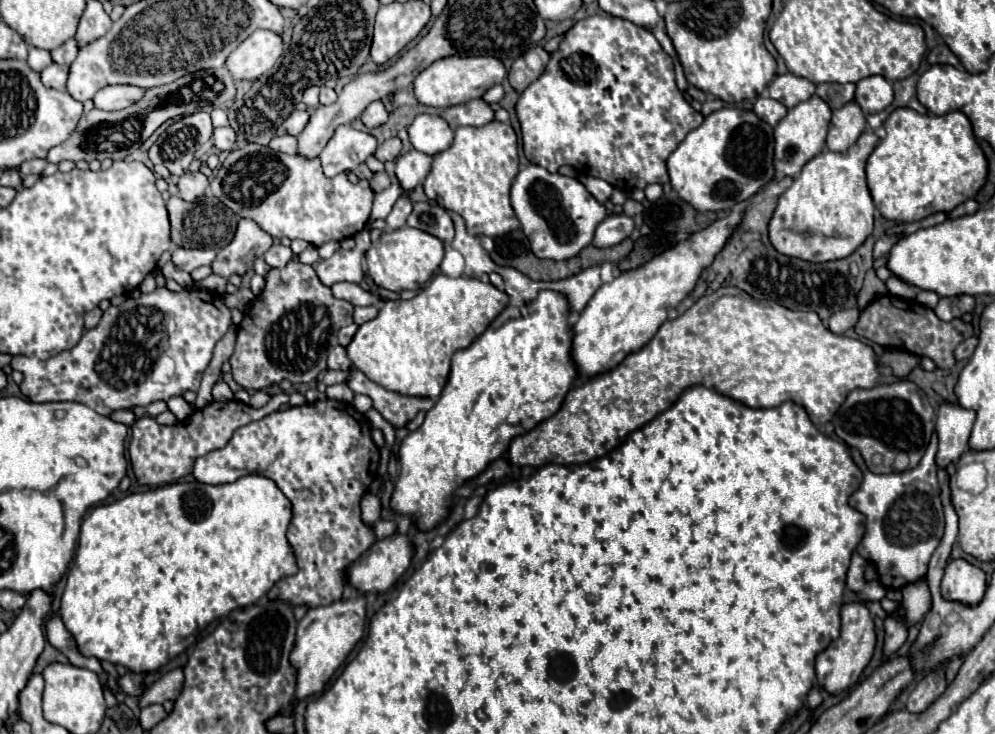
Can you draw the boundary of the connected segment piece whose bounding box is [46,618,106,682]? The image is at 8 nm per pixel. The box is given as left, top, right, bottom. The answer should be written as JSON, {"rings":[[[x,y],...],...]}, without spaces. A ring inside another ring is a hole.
{"rings":[[[48,618],[48,622],[46,622],[46,638],[56,650],[66,654],[66,658],[74,666],[94,670],[96,674],[100,674],[100,680],[106,682],[106,674],[104,674],[100,662],[96,658],[86,658],[86,656],[80,654],[80,650],[76,650],[76,642],[72,642],[72,634],[68,634],[68,630],[66,630],[66,626],[64,626],[64,622],[60,618]]]}

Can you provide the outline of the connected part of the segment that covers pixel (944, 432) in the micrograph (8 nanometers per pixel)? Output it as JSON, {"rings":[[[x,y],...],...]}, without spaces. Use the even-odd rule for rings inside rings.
{"rings":[[[950,402],[938,404],[938,422],[936,422],[936,432],[940,440],[936,454],[938,466],[948,466],[950,462],[956,462],[960,454],[968,448],[974,420],[976,420],[974,410],[964,410],[960,404]]]}

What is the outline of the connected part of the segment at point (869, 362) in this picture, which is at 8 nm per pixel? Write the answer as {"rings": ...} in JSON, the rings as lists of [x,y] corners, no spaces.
{"rings":[[[720,288],[714,294],[702,296],[688,312],[674,320],[666,320],[658,334],[640,350],[626,356],[616,368],[590,376],[576,384],[562,408],[536,424],[530,432],[516,436],[508,448],[512,466],[540,468],[546,464],[588,464],[610,450],[618,448],[630,432],[642,428],[652,418],[668,410],[678,396],[696,384],[708,386],[722,396],[728,396],[750,408],[774,408],[792,400],[808,412],[810,420],[818,426],[836,414],[846,394],[856,388],[872,388],[876,384],[876,356],[872,348],[860,340],[832,334],[818,318],[816,312],[794,312],[776,302],[754,300],[738,288]]]}

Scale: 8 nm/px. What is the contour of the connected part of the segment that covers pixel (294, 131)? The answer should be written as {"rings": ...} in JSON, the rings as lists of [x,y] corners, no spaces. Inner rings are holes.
{"rings":[[[294,110],[294,112],[288,116],[288,120],[284,120],[282,126],[280,126],[276,132],[278,132],[278,134],[298,136],[298,134],[304,130],[304,126],[308,124],[308,118],[310,118],[310,114],[308,114],[306,110]]]}

